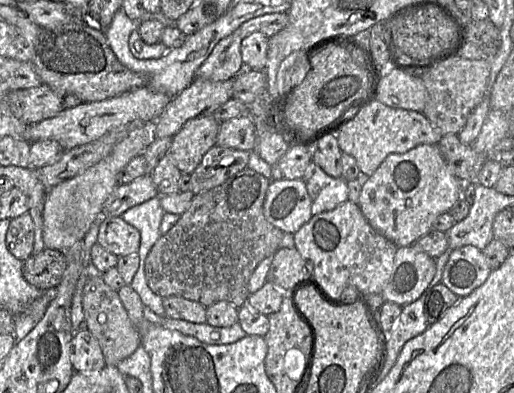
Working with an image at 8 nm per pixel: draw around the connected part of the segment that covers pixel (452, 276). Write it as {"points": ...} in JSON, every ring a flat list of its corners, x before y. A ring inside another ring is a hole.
{"points":[[465,245,451,252,441,283,461,298,482,285,490,272,482,251,473,245]]}

